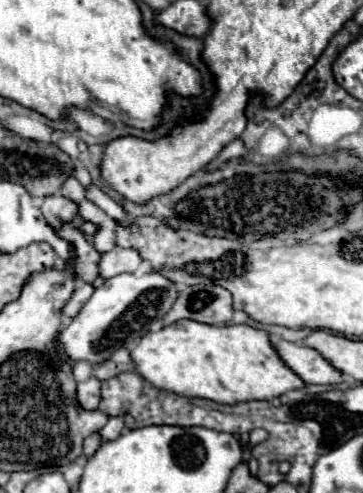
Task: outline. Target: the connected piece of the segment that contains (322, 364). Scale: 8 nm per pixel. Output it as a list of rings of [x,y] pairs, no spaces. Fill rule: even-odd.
[[[273,341],[273,347],[277,355],[281,355],[281,361],[295,375],[299,375],[303,383],[335,385],[343,381],[343,375],[335,367],[331,367],[315,349],[291,341]]]

